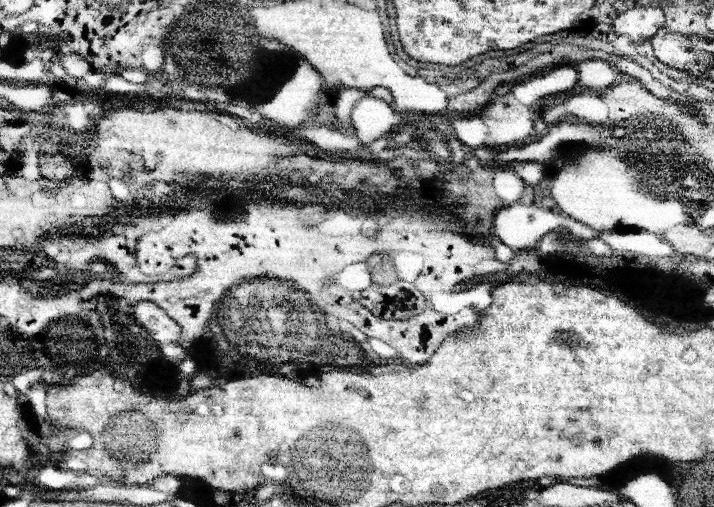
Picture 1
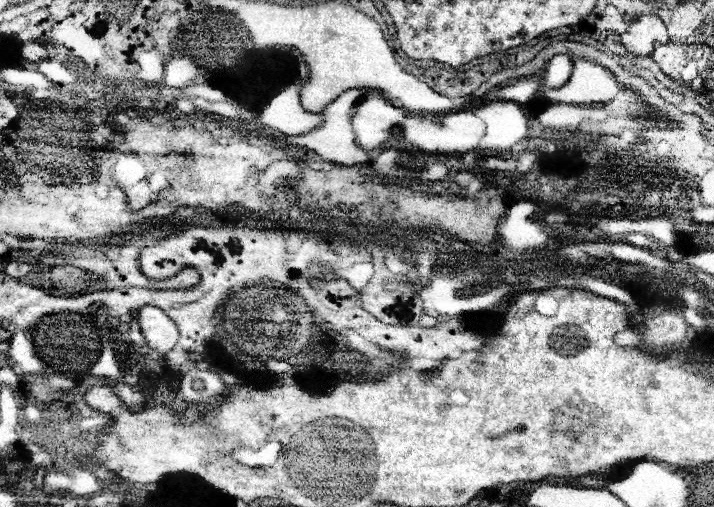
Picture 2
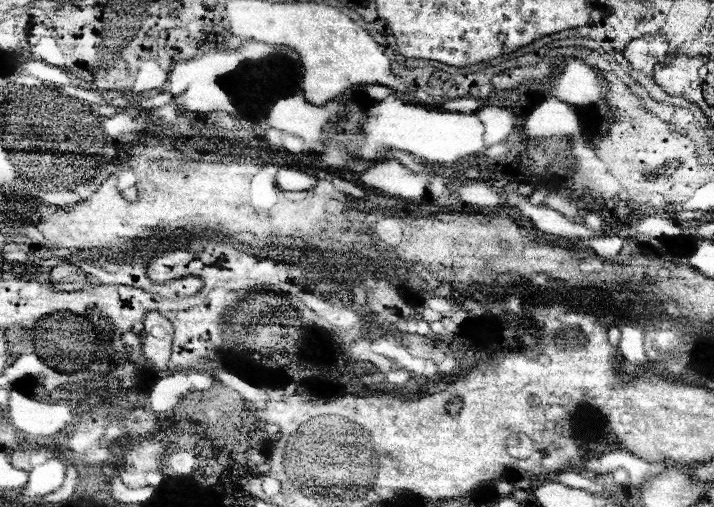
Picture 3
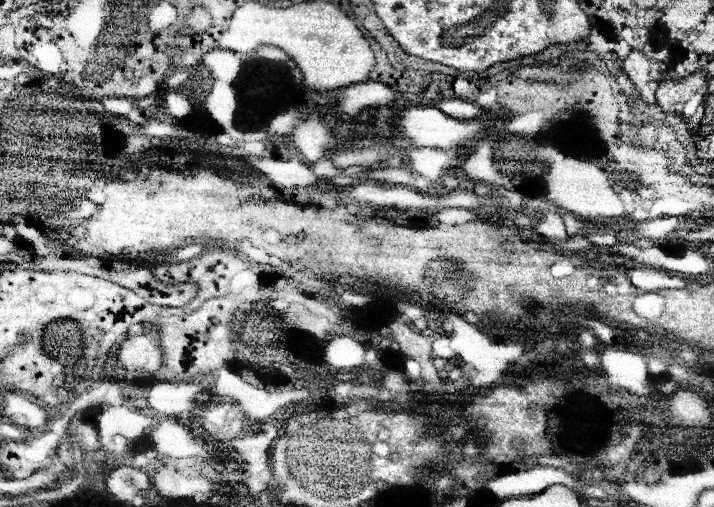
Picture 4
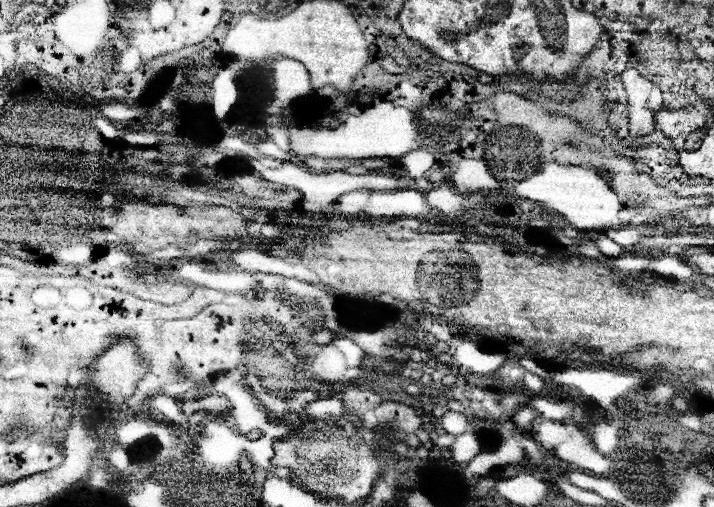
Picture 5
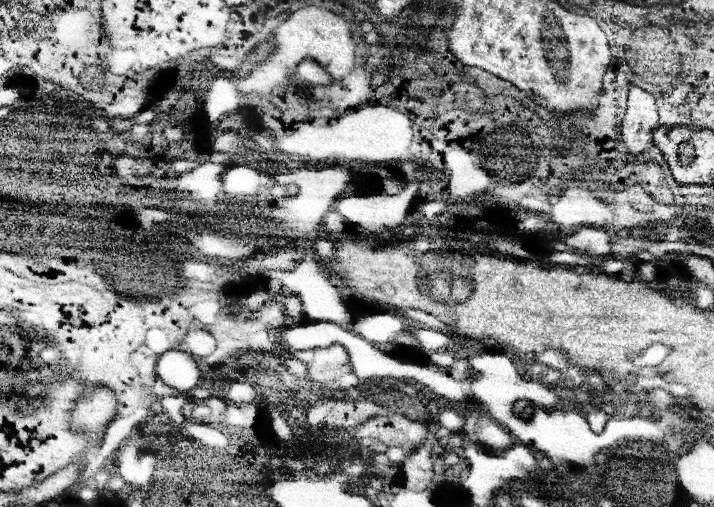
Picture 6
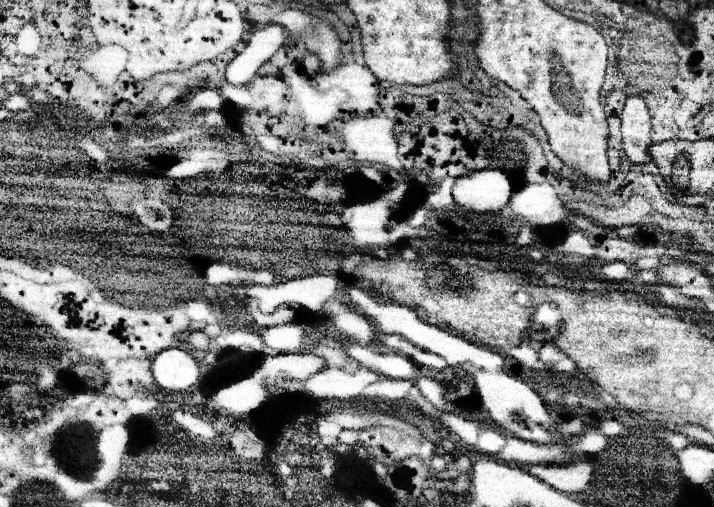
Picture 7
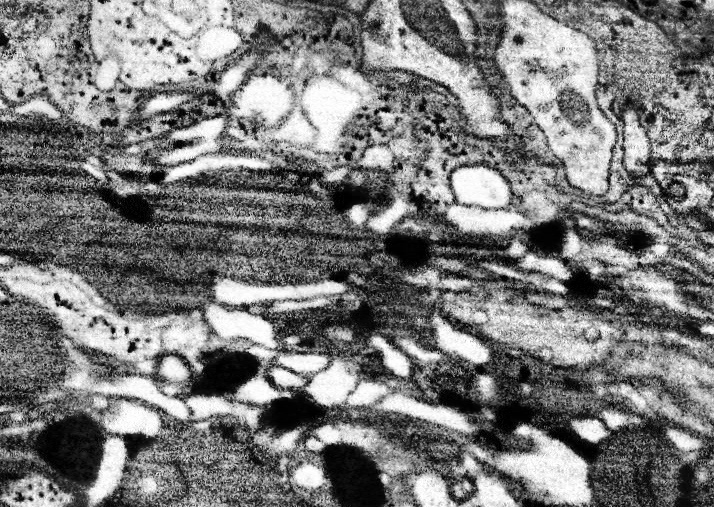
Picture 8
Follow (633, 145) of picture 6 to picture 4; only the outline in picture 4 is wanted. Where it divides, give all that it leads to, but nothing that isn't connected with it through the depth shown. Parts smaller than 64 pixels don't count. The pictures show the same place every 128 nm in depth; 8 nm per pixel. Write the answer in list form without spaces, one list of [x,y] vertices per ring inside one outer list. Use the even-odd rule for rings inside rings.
[[[634,48],[626,58],[624,58],[624,70],[628,74],[628,78],[634,82],[636,90],[640,92],[640,96],[646,102],[654,102],[654,92],[656,92],[656,84],[662,80],[662,72],[658,68],[656,60],[650,60],[648,56],[644,56],[642,50]]]

